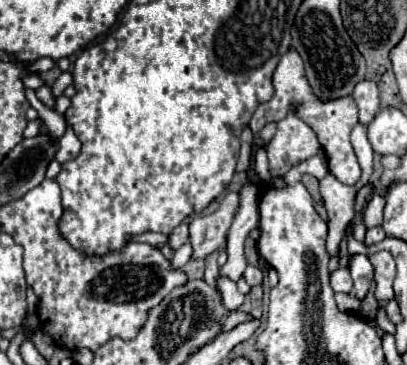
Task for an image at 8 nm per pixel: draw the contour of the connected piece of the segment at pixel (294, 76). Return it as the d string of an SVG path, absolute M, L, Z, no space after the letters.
M293 48L287 54L281 56L281 60L279 60L279 64L275 68L275 74L273 74L273 88L275 88L273 98L269 102L261 104L255 110L253 118L251 118L249 128L253 130L253 134L261 132L261 128L265 124L269 124L269 122L283 120L289 114L289 108L295 108L295 114L317 134L321 150L325 152L325 158L327 158L329 172L339 182L343 182L347 186L355 186L359 182L359 178L361 178L361 166L359 166L355 150L353 150L353 146L349 142L349 134L351 134L353 126L359 122L357 104L355 104L353 96L343 96L343 98L335 98L335 100L319 100L313 94L313 88L309 86L309 80L305 76L303 58Z

